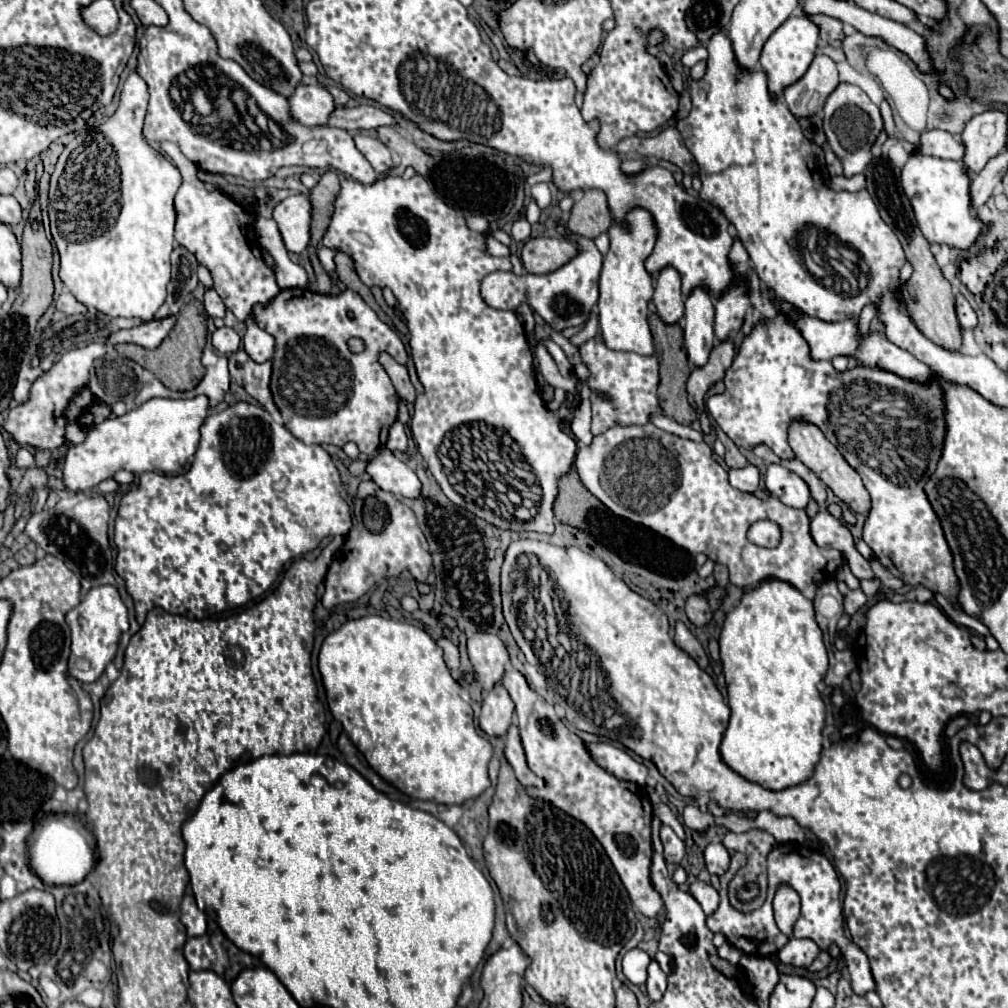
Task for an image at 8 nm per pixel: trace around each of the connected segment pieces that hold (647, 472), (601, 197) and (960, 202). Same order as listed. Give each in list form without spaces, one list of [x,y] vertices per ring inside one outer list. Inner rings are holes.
[[[653,423],[643,427],[613,427],[607,433],[597,435],[591,447],[579,447],[575,455],[575,469],[583,485],[615,515],[653,529],[655,533],[671,539],[675,545],[687,549],[691,555],[705,553],[711,561],[729,569],[731,583],[737,587],[749,587],[761,583],[767,577],[777,577],[797,587],[808,599],[813,599],[816,593],[809,593],[809,589],[813,590],[819,581],[825,581],[825,573],[827,579],[833,579],[835,571],[841,567],[841,553],[837,549],[819,549],[813,541],[809,531],[809,517],[803,509],[785,507],[772,495],[763,500],[751,493],[733,489],[727,481],[727,471],[713,459],[713,451],[707,443],[681,439],[657,429]],[[755,521],[773,521],[781,527],[781,541],[777,547],[767,549],[751,545],[747,539],[747,529]]]
[[[587,189],[583,197],[573,205],[567,227],[573,233],[595,239],[601,233],[607,233],[613,217],[607,205],[607,197],[599,189]]]
[[[913,153],[905,163],[901,185],[905,195],[911,199],[919,229],[923,231],[929,243],[939,243],[939,245],[949,245],[953,249],[969,251],[975,245],[977,237],[985,233],[989,225],[983,223],[977,217],[977,213],[973,213],[969,183],[971,175],[965,163],[961,161],[949,161],[949,159],[937,159],[931,155]]]

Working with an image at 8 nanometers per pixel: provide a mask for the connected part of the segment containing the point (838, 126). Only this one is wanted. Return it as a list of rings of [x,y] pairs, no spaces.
[[[839,83],[837,89],[827,97],[823,113],[825,113],[823,129],[827,135],[827,143],[831,145],[833,153],[841,159],[845,177],[853,177],[853,175],[861,173],[873,157],[871,155],[873,141],[877,141],[879,133],[883,131],[883,119],[881,119],[879,107],[857,85]]]

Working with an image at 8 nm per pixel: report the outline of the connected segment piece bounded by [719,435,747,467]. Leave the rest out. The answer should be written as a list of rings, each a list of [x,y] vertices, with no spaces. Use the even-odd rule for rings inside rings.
[[[719,435],[719,439],[721,439],[721,443],[727,449],[727,453],[725,453],[727,467],[745,467],[747,465],[747,459],[741,455],[741,451],[737,449],[737,445],[727,435]]]

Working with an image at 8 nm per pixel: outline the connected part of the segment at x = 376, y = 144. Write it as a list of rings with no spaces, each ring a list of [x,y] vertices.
[[[359,133],[359,135],[355,135],[355,145],[377,173],[385,175],[387,171],[393,169],[393,155],[391,155],[389,147],[385,147],[377,137]]]

